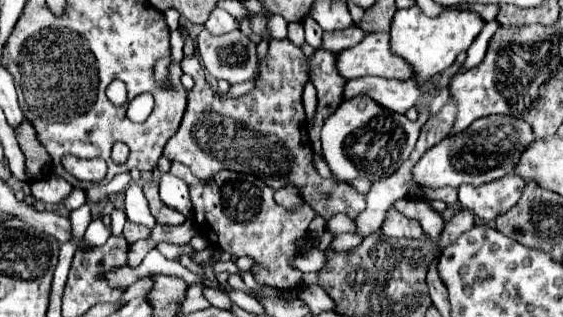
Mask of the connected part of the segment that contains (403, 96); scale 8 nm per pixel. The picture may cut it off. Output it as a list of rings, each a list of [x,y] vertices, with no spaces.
[[[361,77],[347,81],[343,89],[343,99],[357,95],[367,95],[377,103],[381,103],[381,107],[395,113],[405,113],[409,107],[419,105],[423,99],[421,87],[417,87],[411,79],[395,81],[379,77]]]

